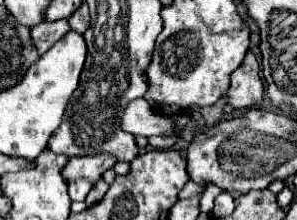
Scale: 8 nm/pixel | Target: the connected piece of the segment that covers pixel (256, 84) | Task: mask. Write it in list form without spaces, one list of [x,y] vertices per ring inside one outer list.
[[[253,52],[247,54],[245,62],[231,74],[231,88],[227,92],[229,106],[235,110],[245,110],[263,100],[265,86],[259,76],[259,64]]]

